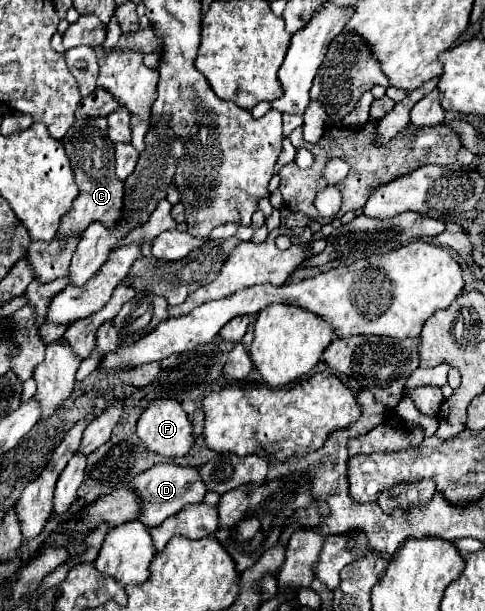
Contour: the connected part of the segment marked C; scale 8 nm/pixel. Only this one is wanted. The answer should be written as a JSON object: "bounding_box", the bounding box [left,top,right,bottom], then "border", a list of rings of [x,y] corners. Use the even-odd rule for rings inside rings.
{"bounding_box":[57,118,123,248],"border":[[[105,118],[85,120],[85,126],[83,122],[77,122],[73,128],[67,130],[61,142],[65,146],[65,154],[71,160],[75,182],[79,186],[79,196],[75,198],[71,212],[61,218],[61,226],[57,232],[57,238],[61,240],[61,248],[65,248],[65,240],[69,236],[81,236],[87,230],[87,226],[93,222],[101,222],[109,230],[119,226],[123,214],[123,182],[115,176],[113,144],[107,142]]]}

